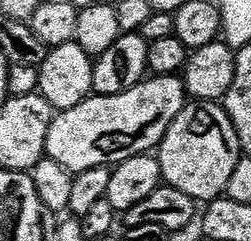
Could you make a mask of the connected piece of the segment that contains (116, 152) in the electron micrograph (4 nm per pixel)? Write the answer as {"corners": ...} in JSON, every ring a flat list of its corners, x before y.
{"corners":[[155,75,146,78,139,85,135,85,135,89,127,89,127,93,92,94,79,105,75,105,75,109,54,114,53,124,47,133,45,154,56,163,62,163,70,173,116,165,136,155,148,155,154,149,160,148,167,129,175,121,175,117,179,117,186,102,187,92,184,82,175,75]]}

